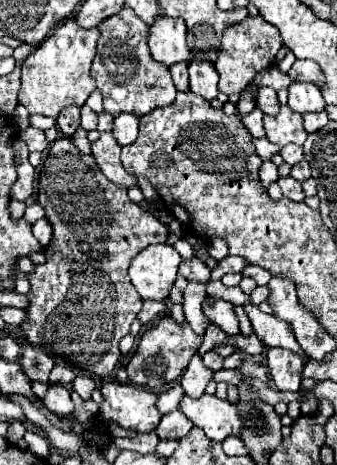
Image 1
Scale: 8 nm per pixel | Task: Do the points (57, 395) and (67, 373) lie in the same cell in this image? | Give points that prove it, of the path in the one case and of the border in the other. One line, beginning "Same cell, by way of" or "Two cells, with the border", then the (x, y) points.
Two cells, with the border (48, 385), (62, 384), (69, 386)

